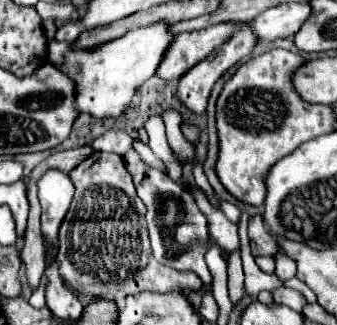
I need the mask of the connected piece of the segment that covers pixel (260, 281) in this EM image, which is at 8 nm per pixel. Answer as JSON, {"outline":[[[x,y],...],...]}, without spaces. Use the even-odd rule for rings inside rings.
{"outline":[[[241,212],[241,218],[237,222],[239,226],[239,240],[241,240],[241,256],[243,256],[243,270],[245,270],[245,292],[247,296],[257,296],[261,290],[273,290],[283,286],[283,280],[279,280],[275,274],[265,274],[259,270],[259,266],[253,260],[251,248],[249,248],[249,238],[247,238],[247,212]]]}

